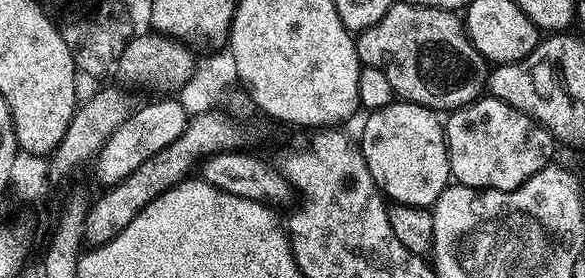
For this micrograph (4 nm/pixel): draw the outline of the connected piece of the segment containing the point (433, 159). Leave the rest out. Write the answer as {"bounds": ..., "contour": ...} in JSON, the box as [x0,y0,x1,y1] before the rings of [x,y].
{"bounds":[360,99,452,206],"contour":[[[396,99],[383,109],[373,110],[367,117],[370,118],[362,125],[360,148],[364,155],[364,163],[368,163],[368,171],[372,171],[372,179],[379,189],[391,202],[400,205],[433,206],[439,195],[452,181],[443,118],[427,105],[417,105],[401,99]]]}

